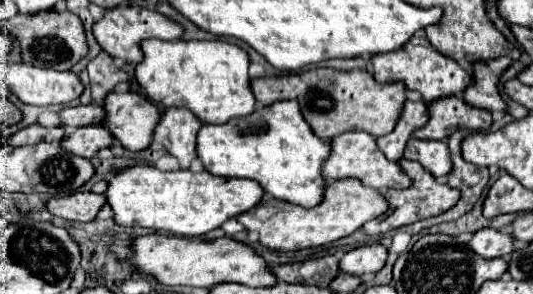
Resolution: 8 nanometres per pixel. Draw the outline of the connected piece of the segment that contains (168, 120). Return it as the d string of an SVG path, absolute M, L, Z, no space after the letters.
M165 107L155 131L153 141L161 143L169 153L179 159L181 169L187 169L195 157L195 137L201 121L183 107Z

